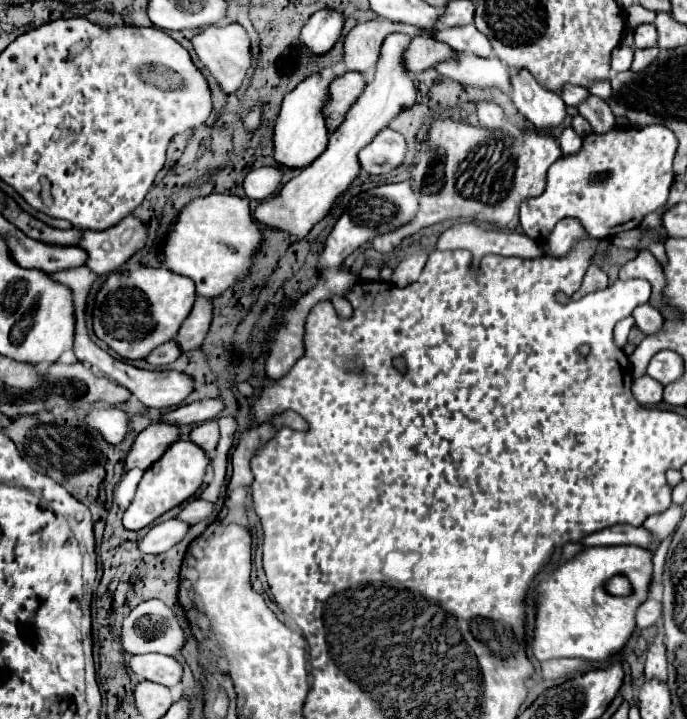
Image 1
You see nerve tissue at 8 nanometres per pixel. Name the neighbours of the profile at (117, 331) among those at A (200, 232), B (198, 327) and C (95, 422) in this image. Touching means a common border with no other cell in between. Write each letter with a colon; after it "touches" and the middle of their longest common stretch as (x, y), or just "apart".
A: touches (182, 275)
B: touches (185, 317)
C: apart

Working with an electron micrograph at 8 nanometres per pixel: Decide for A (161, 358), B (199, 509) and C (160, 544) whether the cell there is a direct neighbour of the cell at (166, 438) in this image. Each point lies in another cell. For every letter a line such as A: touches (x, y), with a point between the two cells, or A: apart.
A: apart
B: apart
C: apart

